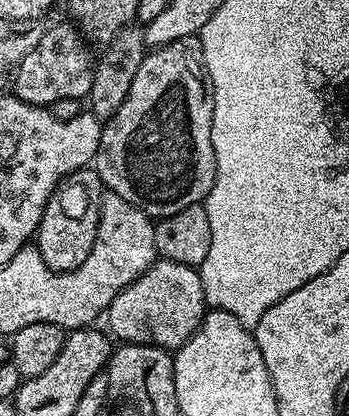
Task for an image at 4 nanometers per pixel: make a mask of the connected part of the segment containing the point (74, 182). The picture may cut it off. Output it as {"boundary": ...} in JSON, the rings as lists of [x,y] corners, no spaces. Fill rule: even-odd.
{"boundary":[[[93,169],[74,171],[66,176],[58,190],[46,203],[44,217],[36,232],[36,246],[44,265],[53,271],[75,271],[92,253],[92,245],[98,232],[99,196],[94,187],[102,187],[98,172]]]}

